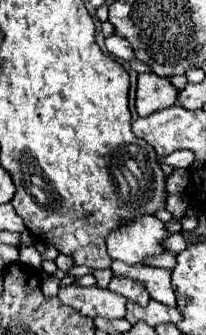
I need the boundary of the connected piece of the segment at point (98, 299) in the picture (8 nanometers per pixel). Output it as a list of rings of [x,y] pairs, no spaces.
[[[67,285],[59,289],[59,301],[63,305],[69,305],[81,315],[87,317],[107,317],[107,319],[121,319],[125,315],[125,303],[127,299],[121,295],[115,295],[109,289],[101,287],[81,287],[81,285]]]

